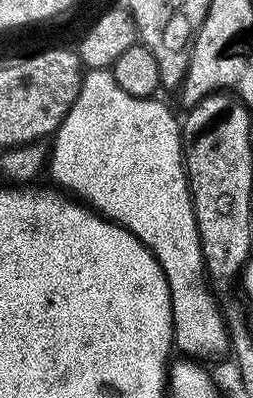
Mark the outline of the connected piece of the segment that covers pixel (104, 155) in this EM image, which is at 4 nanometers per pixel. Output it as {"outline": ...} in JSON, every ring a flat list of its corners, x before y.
{"outline":[[110,68,106,70,88,70,80,84,79,94,75,98,74,104,71,105,70,112,66,114,65,120,56,130,52,141,49,151,48,175,50,174,51,178,55,181,53,183,89,205,105,218,109,218,112,222,126,227,127,230,138,236,138,238,150,248,152,254,158,260,159,266,162,268,167,278,168,287,170,288,172,338,175,349,179,353,197,360,208,360,204,358,212,358,223,351,225,353,229,349,228,331,224,325,224,318,220,306,219,304,217,306,211,296,206,293,205,286,200,284,201,280,205,279,206,271,201,250,201,238,198,236,197,218,194,216,193,200,190,196,188,176,185,172,183,133,179,119,175,118,171,110,164,103,158,101,158,98,130,96,128,92,124,92,123,89,119,87]]}

